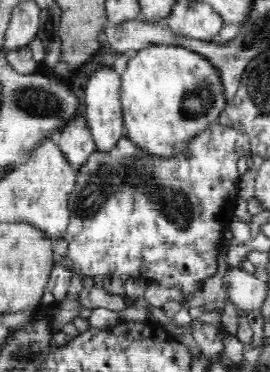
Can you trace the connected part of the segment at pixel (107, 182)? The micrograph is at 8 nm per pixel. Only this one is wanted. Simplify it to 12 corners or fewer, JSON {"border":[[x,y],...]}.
{"border":[[124,133],[78,167],[67,263],[179,285],[216,270],[249,136],[171,156]]}

